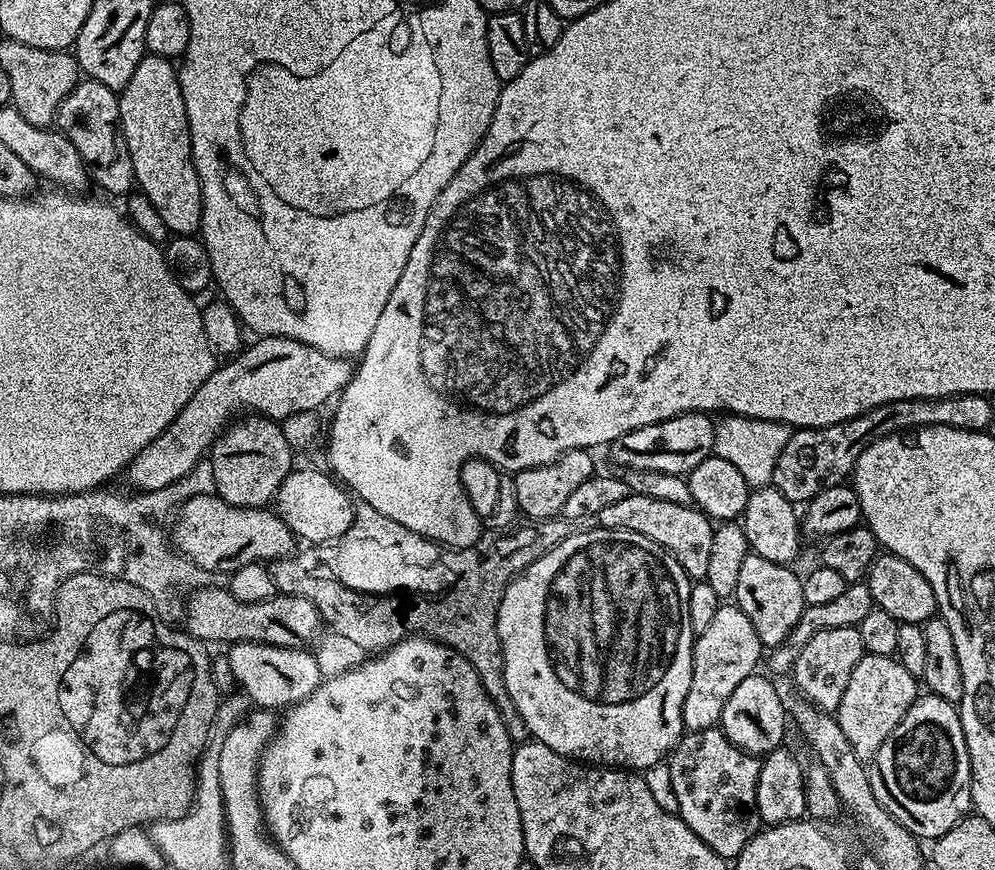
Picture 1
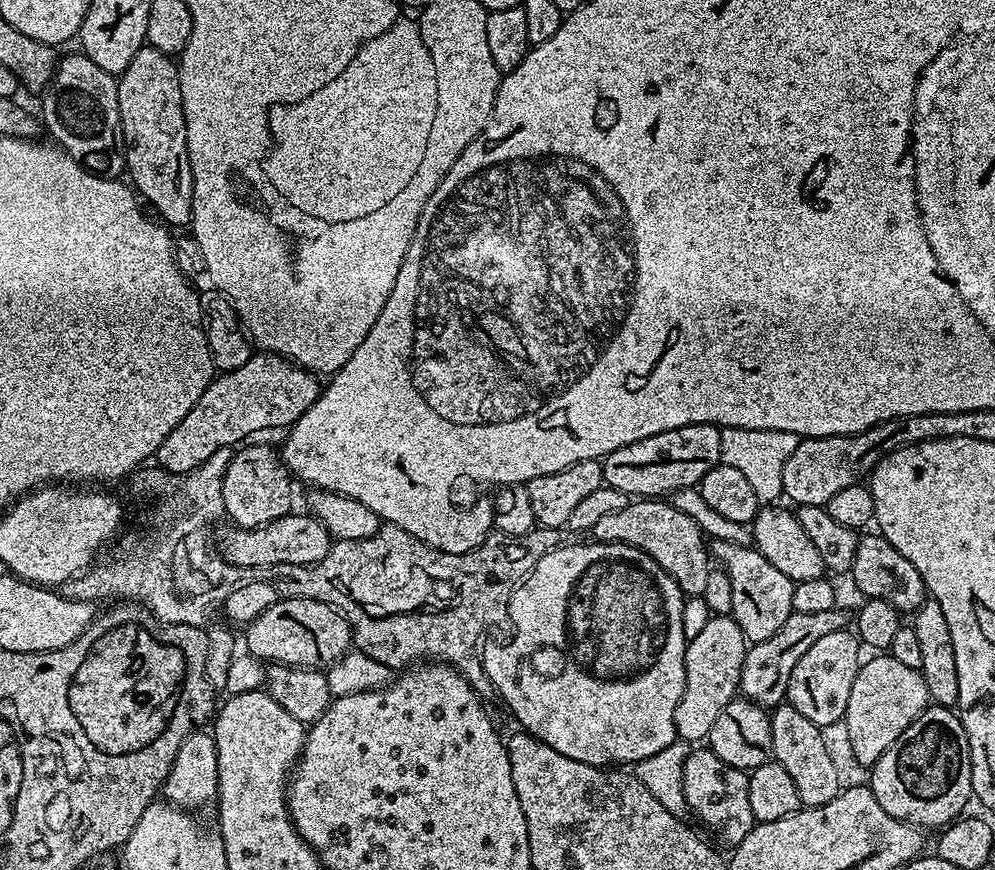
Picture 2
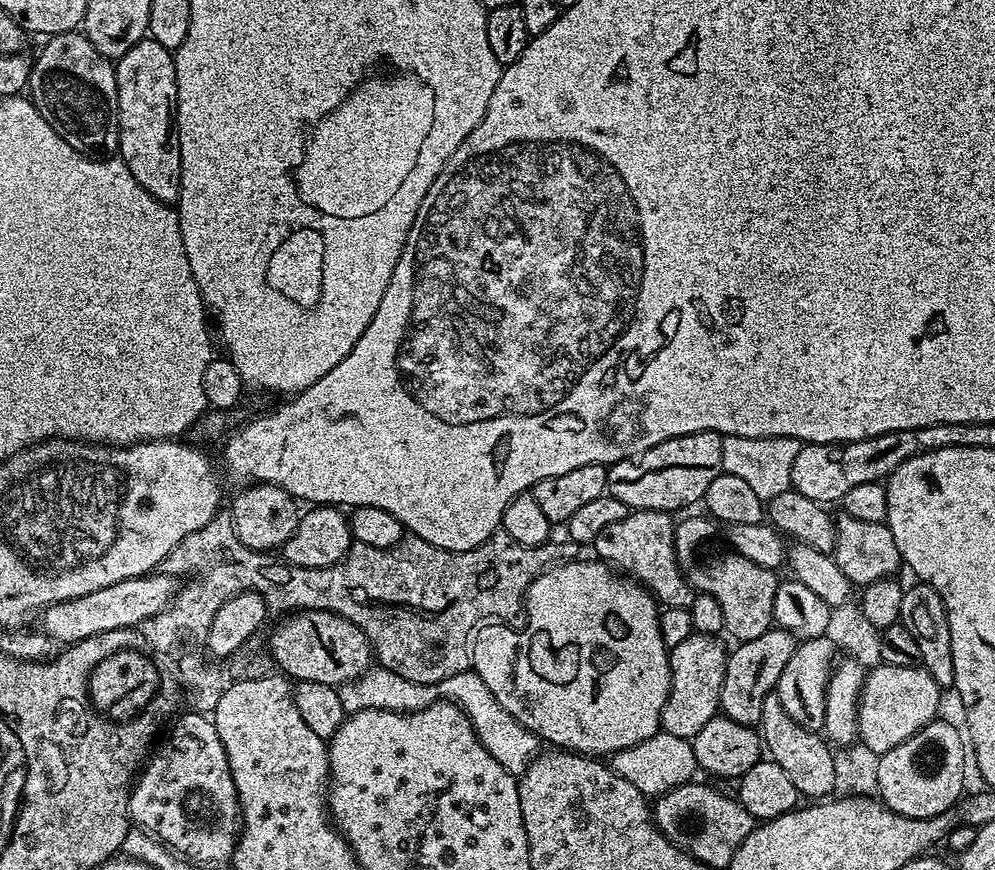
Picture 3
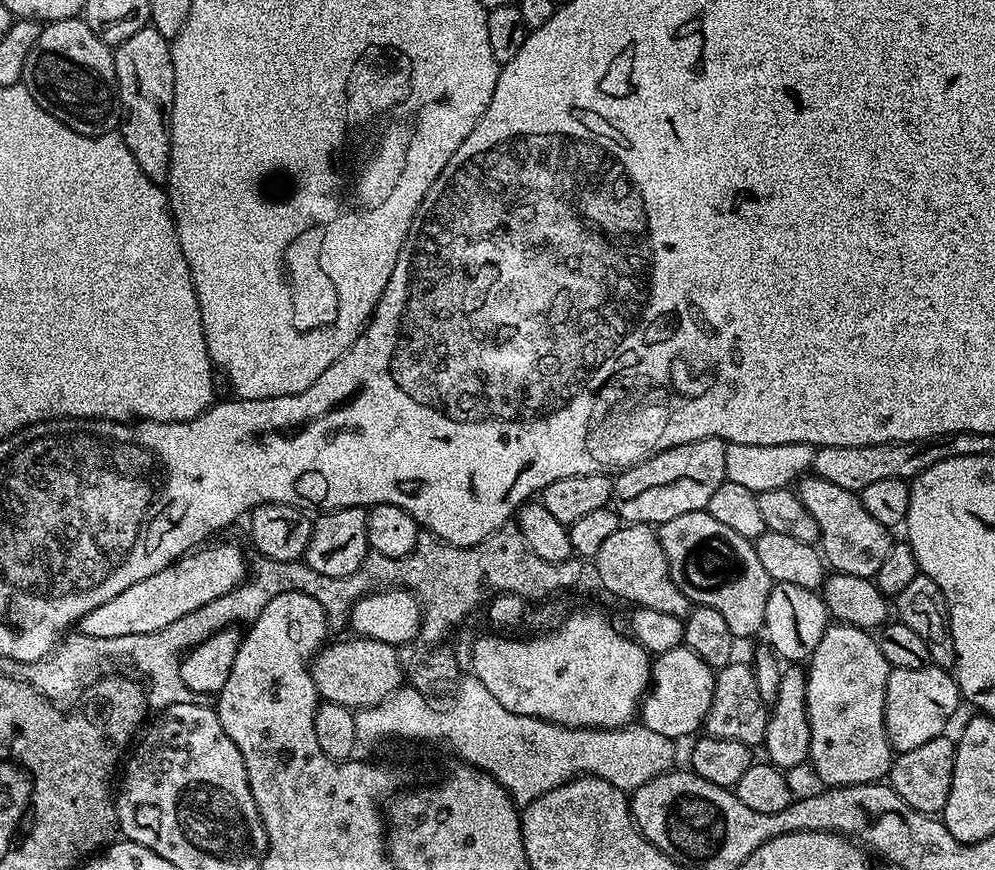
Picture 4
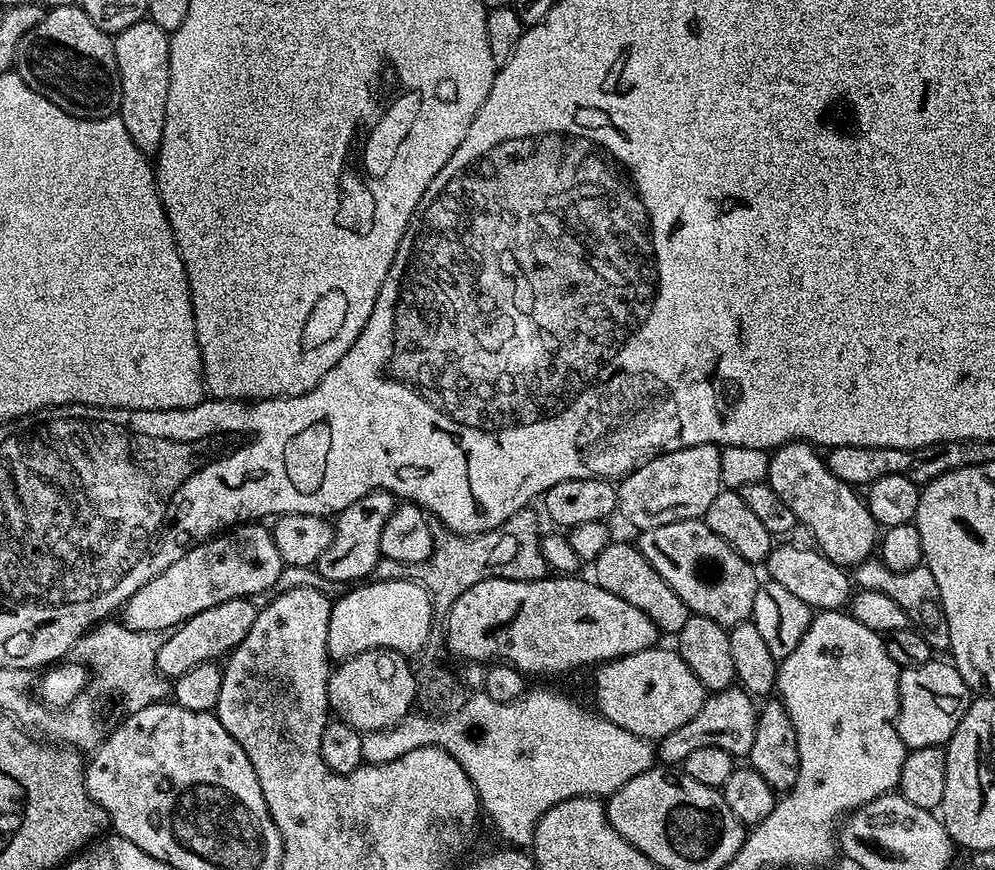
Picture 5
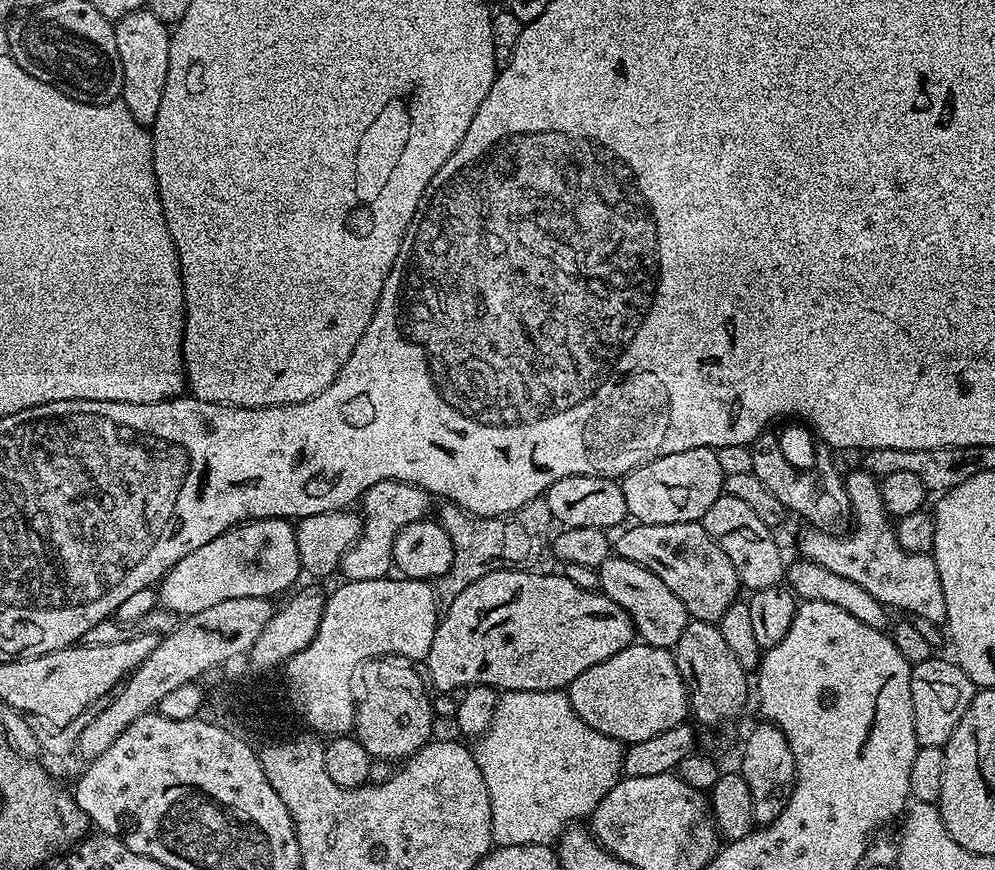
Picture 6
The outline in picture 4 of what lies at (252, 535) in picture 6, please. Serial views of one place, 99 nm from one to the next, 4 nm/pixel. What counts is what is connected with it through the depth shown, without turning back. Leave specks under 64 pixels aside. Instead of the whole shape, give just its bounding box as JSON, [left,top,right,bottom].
[78,544,250,638]

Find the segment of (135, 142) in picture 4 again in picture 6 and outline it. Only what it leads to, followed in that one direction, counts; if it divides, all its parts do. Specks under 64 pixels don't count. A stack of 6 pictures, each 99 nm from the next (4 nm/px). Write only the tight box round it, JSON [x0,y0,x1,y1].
[115,7,170,126]

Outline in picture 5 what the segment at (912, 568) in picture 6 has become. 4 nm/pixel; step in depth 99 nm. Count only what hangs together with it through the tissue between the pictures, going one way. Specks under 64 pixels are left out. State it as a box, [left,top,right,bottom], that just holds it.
[854,558,950,653]

